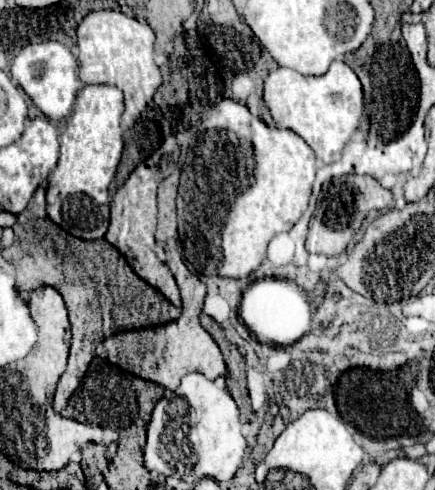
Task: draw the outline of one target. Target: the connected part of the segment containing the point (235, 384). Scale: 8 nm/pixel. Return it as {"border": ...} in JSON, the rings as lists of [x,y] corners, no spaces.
{"border":[[[202,312],[200,322],[202,322],[204,330],[208,330],[212,334],[212,338],[216,340],[216,344],[220,346],[220,350],[224,354],[224,360],[226,360],[226,366],[228,366],[226,386],[228,386],[232,398],[236,400],[236,404],[240,408],[242,422],[248,422],[252,418],[252,408],[250,408],[250,396],[248,396],[248,388],[246,388],[246,362],[244,362],[244,356],[226,338],[224,330],[220,328],[220,324],[216,320],[212,320],[208,314]]]}

